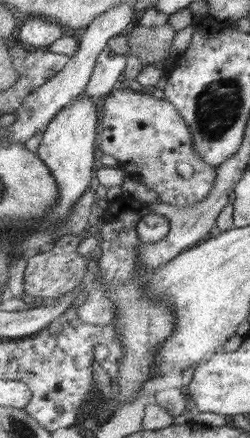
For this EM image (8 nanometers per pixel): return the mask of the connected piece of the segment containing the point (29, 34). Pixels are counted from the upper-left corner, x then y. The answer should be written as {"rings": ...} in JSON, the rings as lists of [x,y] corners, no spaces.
{"rings":[[[30,16],[20,28],[19,35],[19,44],[33,49],[46,49],[65,32],[62,25],[50,19]]]}

